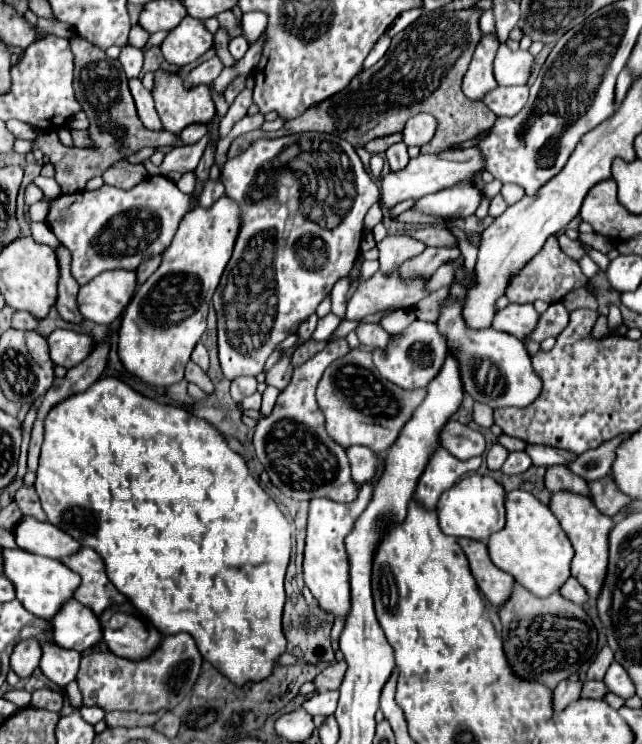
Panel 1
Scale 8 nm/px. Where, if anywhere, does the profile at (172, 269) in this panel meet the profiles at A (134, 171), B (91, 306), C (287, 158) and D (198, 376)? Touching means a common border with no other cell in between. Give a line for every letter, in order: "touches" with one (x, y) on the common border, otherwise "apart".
A: apart
B: touches (128, 303)
C: touches (234, 242)
D: touches (184, 368)

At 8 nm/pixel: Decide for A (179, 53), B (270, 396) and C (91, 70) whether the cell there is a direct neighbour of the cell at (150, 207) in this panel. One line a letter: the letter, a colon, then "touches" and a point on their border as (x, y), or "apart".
A: apart
B: apart
C: touches (74, 192)

